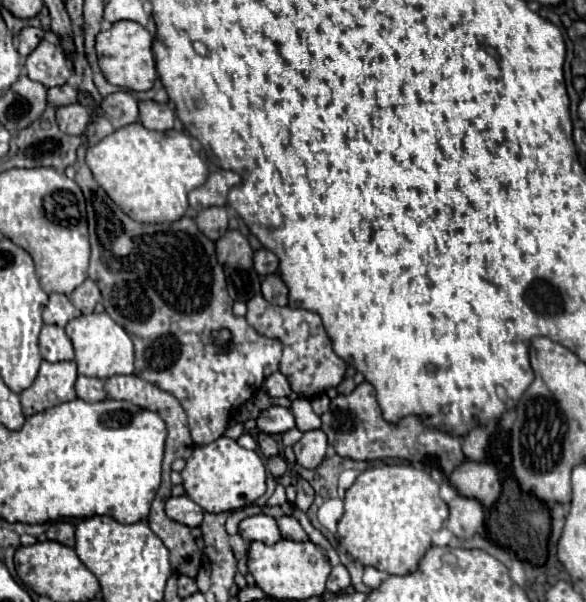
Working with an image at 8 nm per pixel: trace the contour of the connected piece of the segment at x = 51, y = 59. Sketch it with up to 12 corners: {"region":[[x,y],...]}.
{"region":[[45,38],[27,56],[27,76],[45,88],[73,72],[65,50]]}

